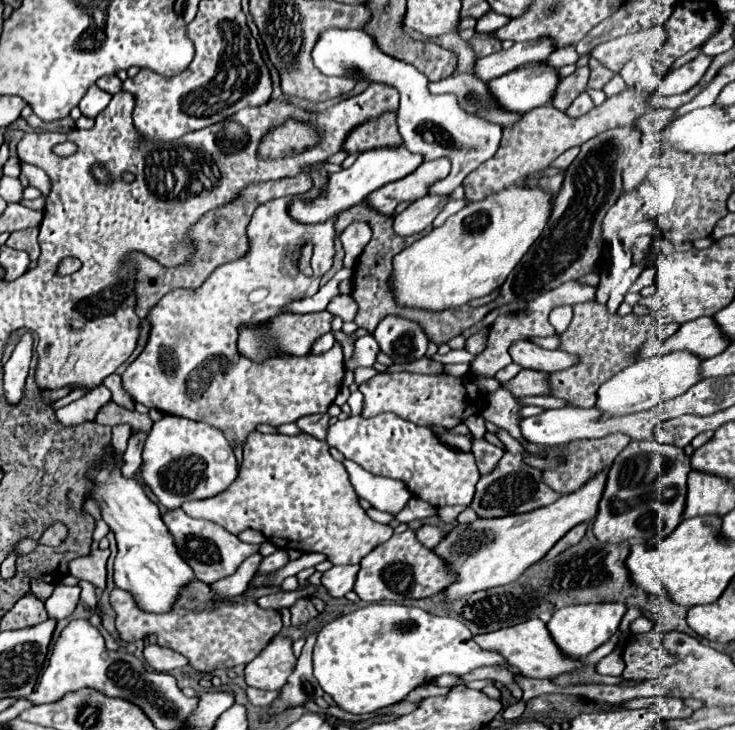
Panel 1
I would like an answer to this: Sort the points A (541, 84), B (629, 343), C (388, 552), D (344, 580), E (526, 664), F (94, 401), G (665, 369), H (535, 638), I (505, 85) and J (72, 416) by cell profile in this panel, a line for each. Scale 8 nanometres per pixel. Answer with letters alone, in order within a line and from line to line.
A I
B
C
D
E H
F J
G

